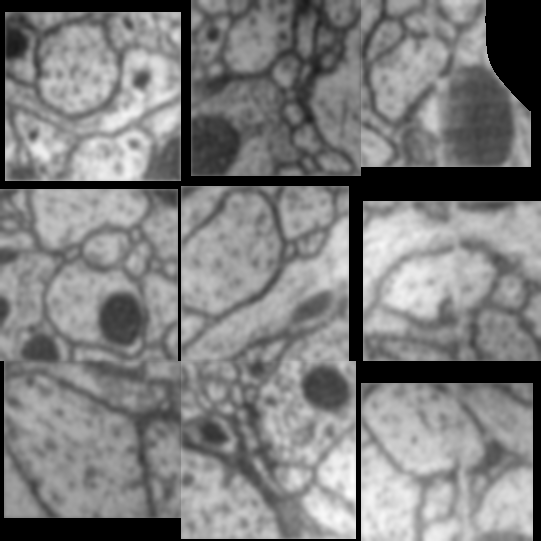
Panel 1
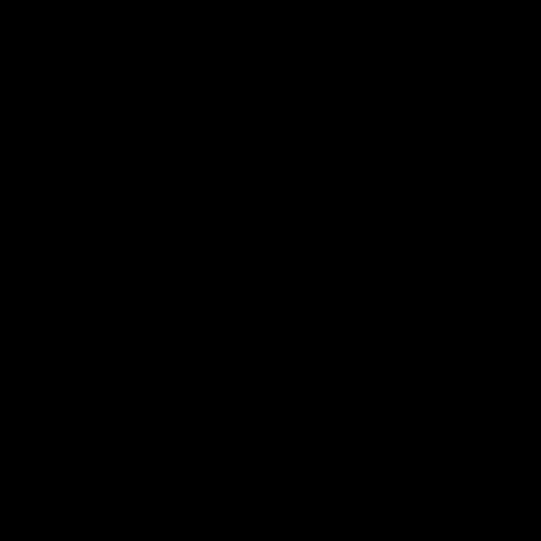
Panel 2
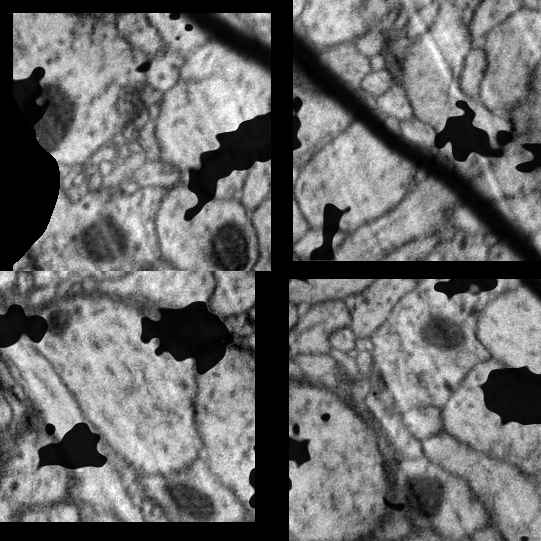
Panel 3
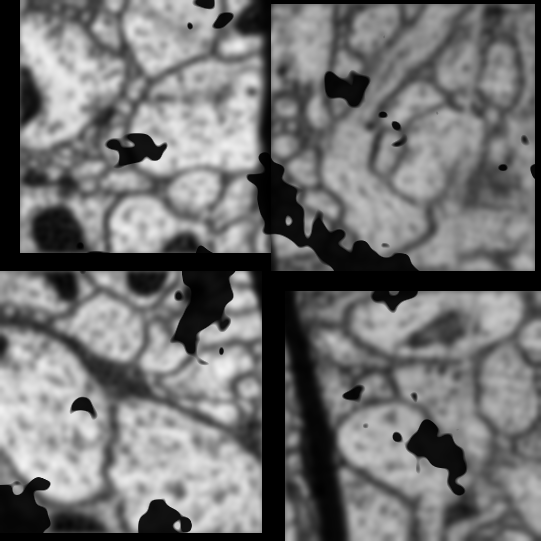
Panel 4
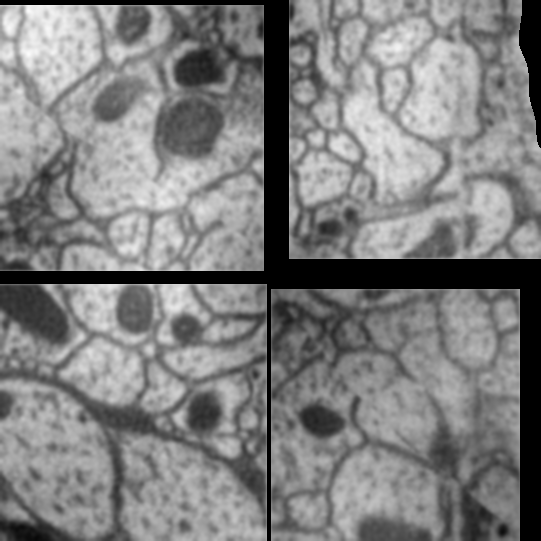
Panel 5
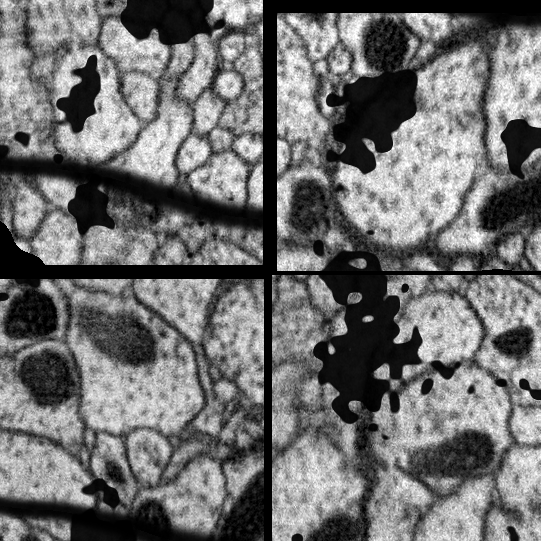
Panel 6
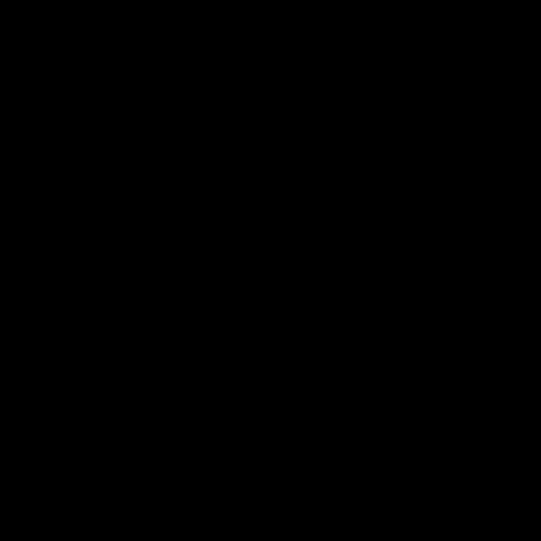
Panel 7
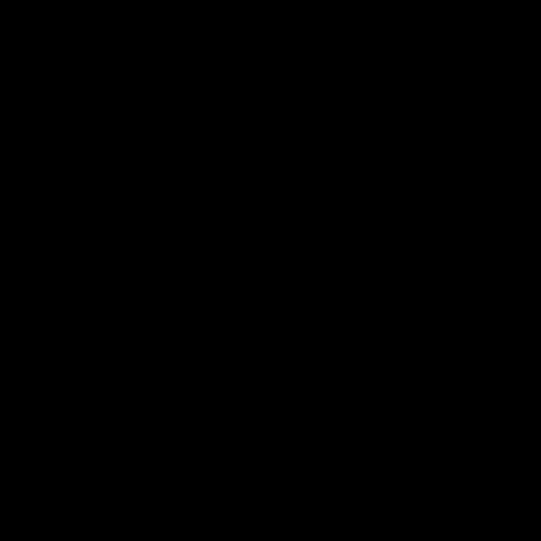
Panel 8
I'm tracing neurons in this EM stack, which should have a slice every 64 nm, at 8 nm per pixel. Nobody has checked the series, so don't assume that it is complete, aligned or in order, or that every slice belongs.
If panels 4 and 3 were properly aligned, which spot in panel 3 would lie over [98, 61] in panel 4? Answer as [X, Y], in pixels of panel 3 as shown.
[130, 53]

